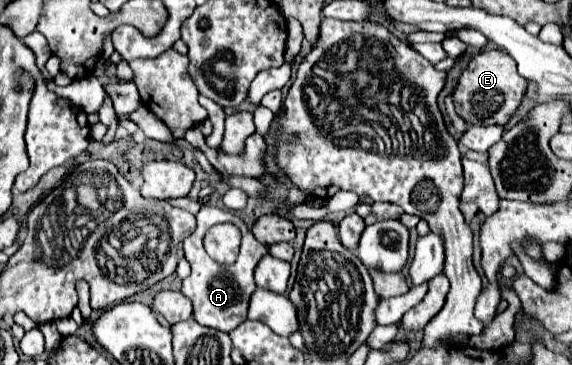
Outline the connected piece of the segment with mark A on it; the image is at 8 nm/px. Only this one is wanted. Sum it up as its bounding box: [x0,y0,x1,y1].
[181,205,267,333]

